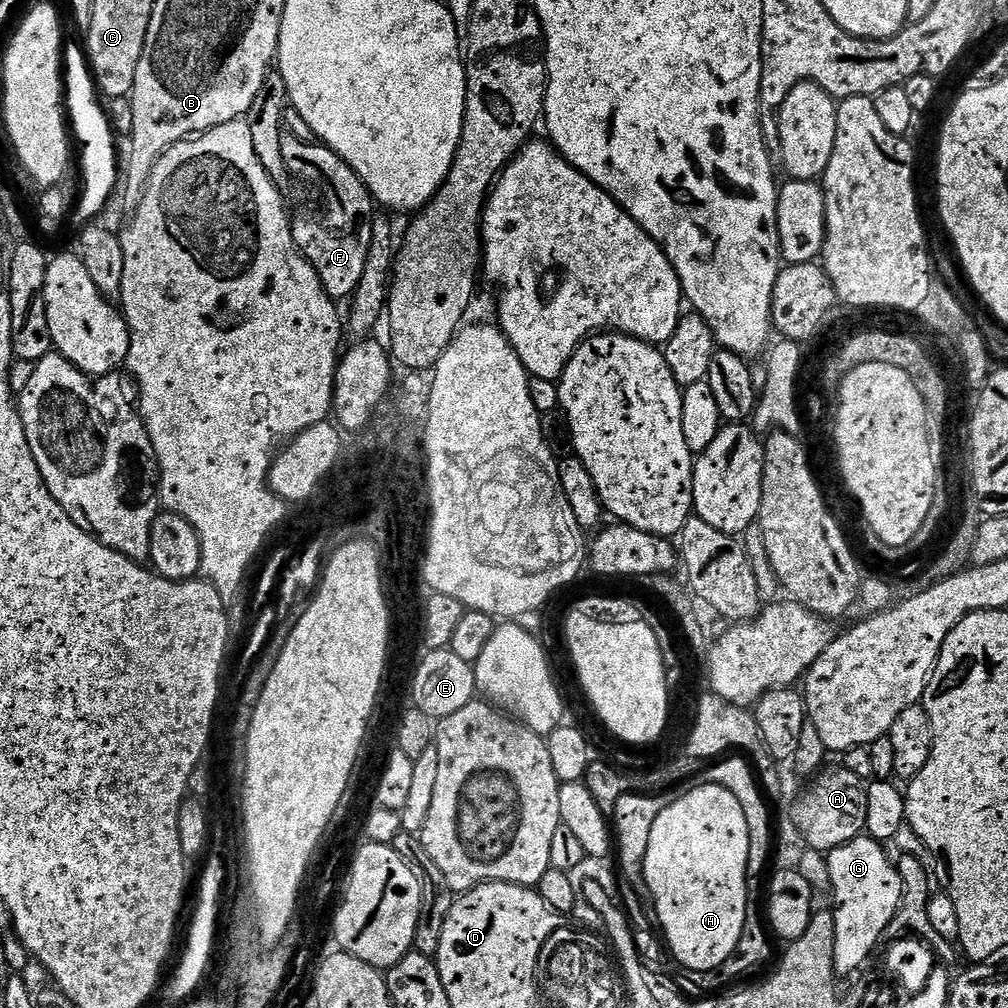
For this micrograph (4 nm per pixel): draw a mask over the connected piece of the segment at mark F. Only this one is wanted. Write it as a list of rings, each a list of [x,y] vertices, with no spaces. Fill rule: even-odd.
[[[284,134],[281,138],[282,157],[288,167],[288,175],[297,181],[305,180],[316,187],[316,196],[321,200],[320,208],[308,208],[291,217],[290,231],[296,248],[314,266],[326,294],[337,302],[347,301],[353,295],[362,280],[363,270],[366,268],[367,250],[371,242],[372,215],[374,201],[372,193],[358,178],[358,174],[334,150],[319,142],[307,144],[298,138]]]

